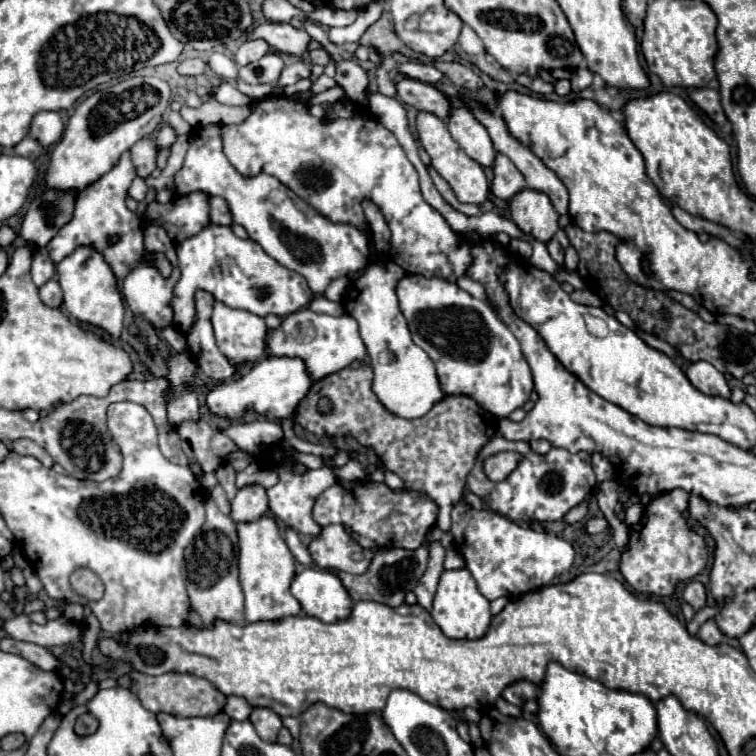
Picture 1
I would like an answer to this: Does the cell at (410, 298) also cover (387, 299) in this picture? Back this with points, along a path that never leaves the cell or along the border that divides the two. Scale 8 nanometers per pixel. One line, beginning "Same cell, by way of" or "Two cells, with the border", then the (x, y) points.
Two cells, with the border (406, 274), (399, 281), (396, 288), (399, 305), (407, 320), (415, 345), (421, 347), (429, 355), (431, 361), (435, 364), (436, 374)

